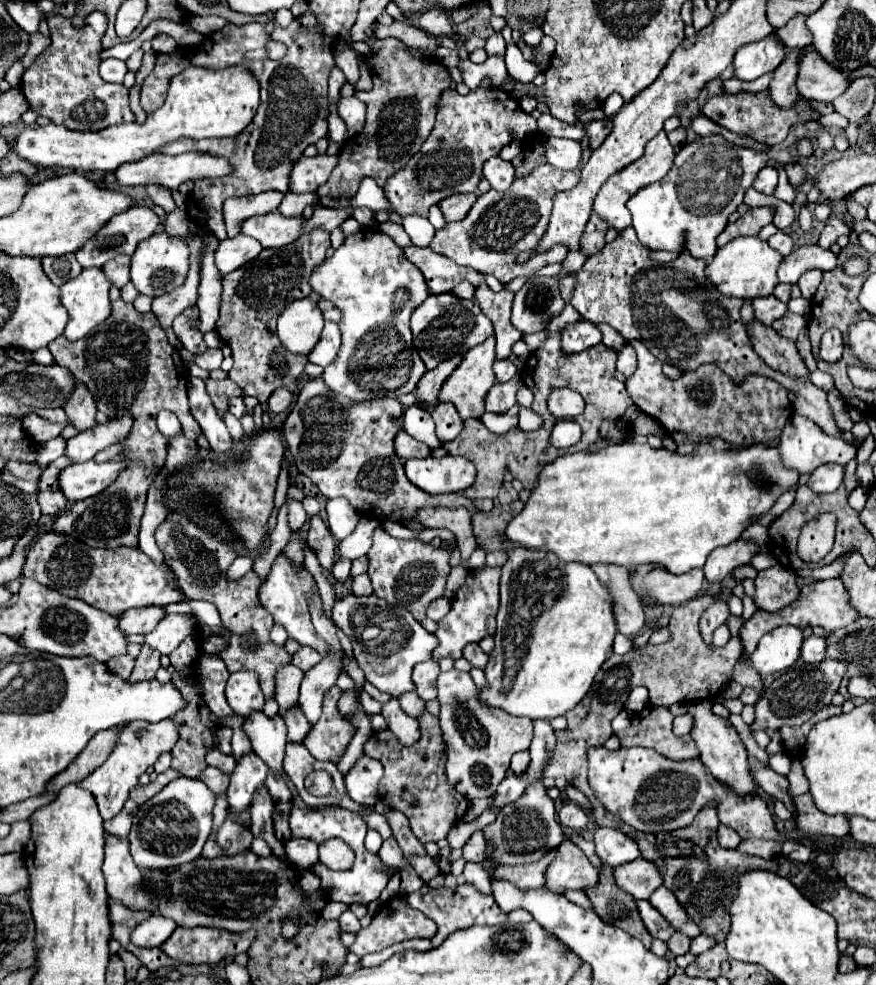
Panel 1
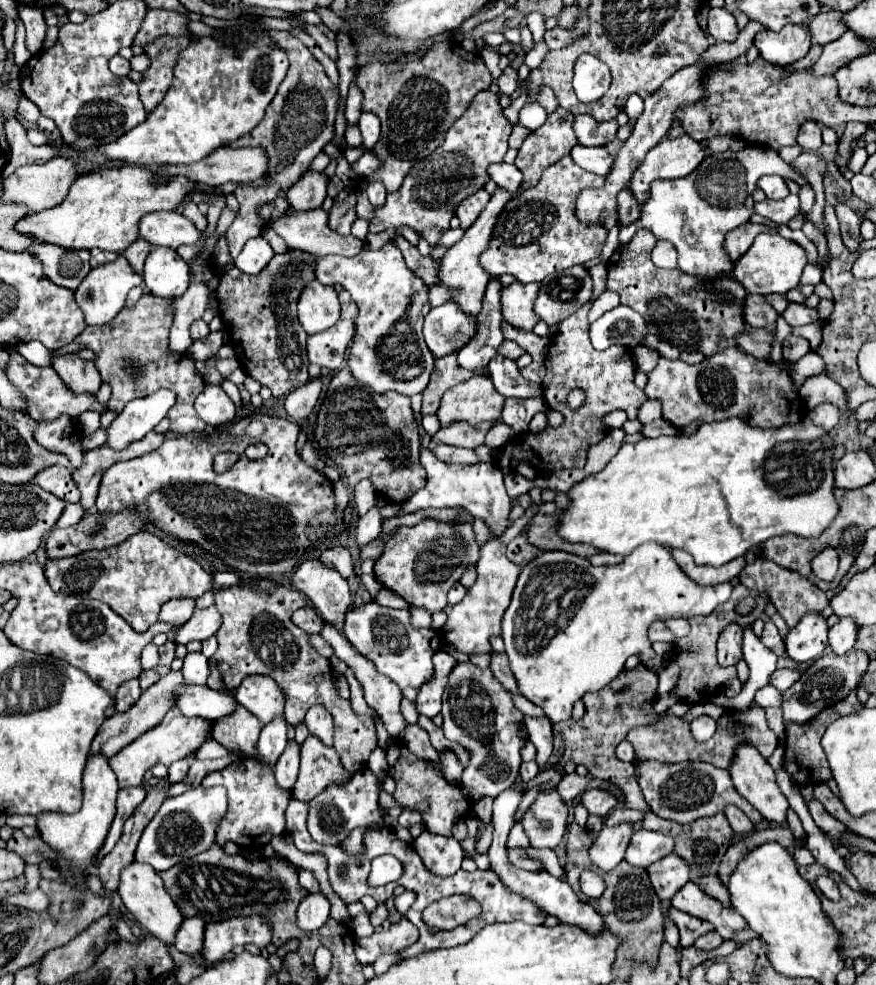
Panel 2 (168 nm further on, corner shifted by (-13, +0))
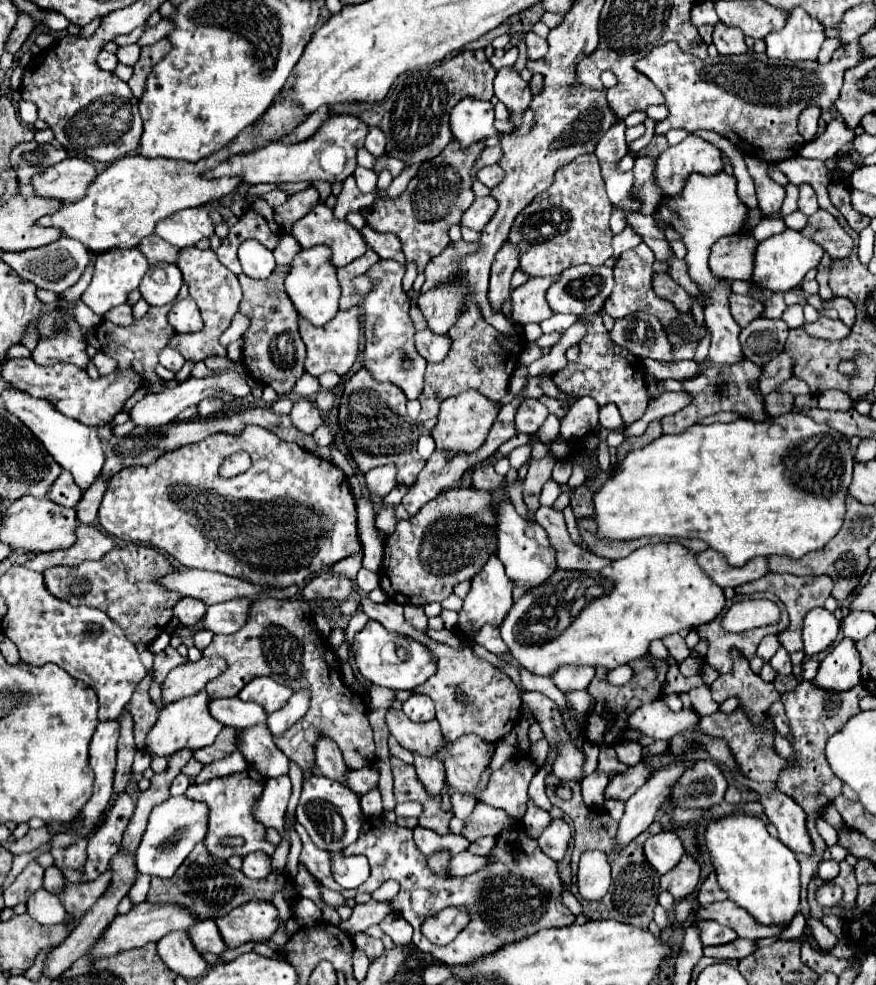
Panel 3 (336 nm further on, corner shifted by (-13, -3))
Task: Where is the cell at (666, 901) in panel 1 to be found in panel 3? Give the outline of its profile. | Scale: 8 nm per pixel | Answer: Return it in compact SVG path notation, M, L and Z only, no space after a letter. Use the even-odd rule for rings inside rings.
M730 899L708 905L708 907L700 907L698 917L718 921L720 925L734 929L738 933L738 937L746 937L746 939L754 939L754 941L764 939L764 937L776 937L784 929L784 925L758 923L754 917L750 917L750 913L746 913L746 909L740 909Z

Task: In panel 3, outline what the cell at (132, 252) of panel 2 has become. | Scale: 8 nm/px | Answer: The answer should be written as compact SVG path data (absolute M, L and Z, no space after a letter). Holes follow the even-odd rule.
M150 235L150 237L142 239L138 247L148 257L150 265L156 265L156 263L176 263L178 253L180 253L178 247L162 241L158 235Z

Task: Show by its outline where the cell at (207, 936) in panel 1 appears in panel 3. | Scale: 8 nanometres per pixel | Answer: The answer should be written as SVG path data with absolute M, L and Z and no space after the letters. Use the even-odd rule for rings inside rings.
M250 901L238 909L232 909L226 917L218 919L216 925L228 945L234 949L248 941L270 939L278 929L278 909L270 901Z

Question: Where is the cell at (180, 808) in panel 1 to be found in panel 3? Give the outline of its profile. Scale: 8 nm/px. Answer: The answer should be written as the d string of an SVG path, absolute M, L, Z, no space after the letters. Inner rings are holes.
M184 795L170 797L162 805L152 809L146 833L142 837L140 847L136 849L136 865L138 873L156 875L162 879L170 879L196 843L204 841L206 835L206 805L194 803Z

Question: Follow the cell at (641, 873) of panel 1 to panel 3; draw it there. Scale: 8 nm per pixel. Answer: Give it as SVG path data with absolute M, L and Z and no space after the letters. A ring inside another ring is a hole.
M684 855L670 873L662 875L660 889L670 891L674 899L684 899L690 893L694 893L698 881L700 881L700 863L694 857Z

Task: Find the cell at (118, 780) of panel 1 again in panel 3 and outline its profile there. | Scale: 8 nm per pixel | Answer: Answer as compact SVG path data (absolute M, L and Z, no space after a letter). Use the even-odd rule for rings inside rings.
M206 689L198 691L196 695L192 697L182 697L174 703L168 703L162 711L160 711L160 717L154 725L154 729L148 733L148 747L146 751L148 753L154 753L154 755L164 755L164 757L170 757L172 753L176 753L178 749L182 747L190 747L190 749L202 749L206 745L212 745L214 739L218 737L218 733L224 729L220 725L220 721L216 721L210 711L208 711L208 705L210 705L212 697L208 695Z

